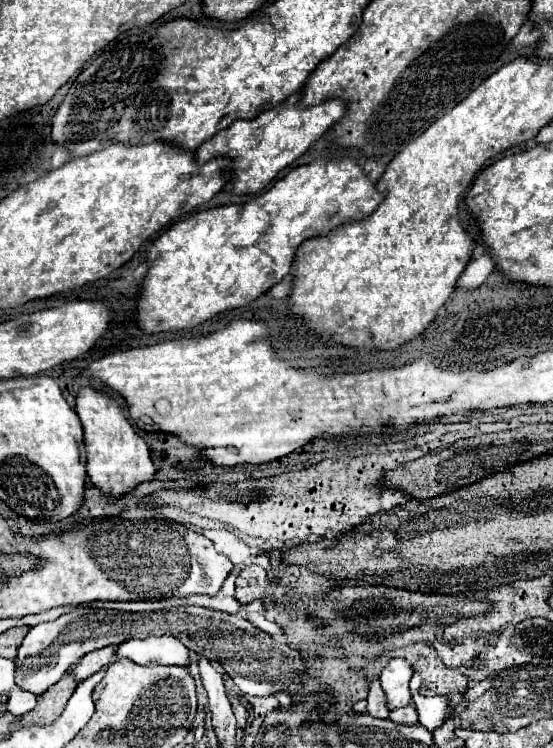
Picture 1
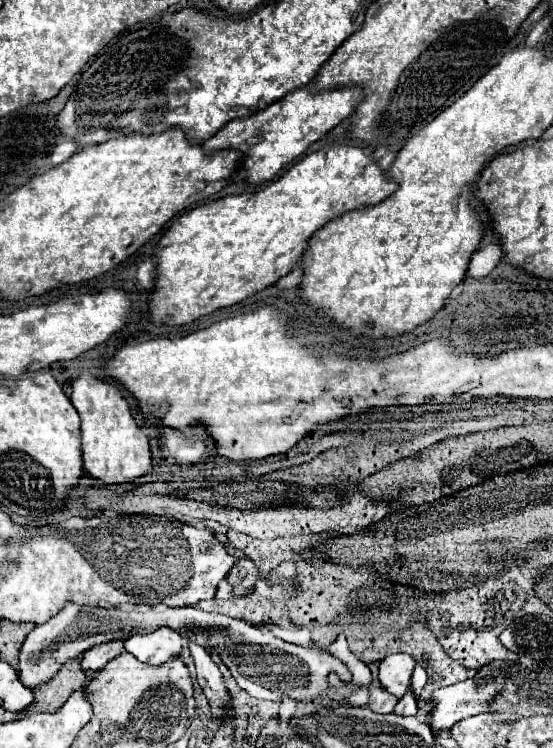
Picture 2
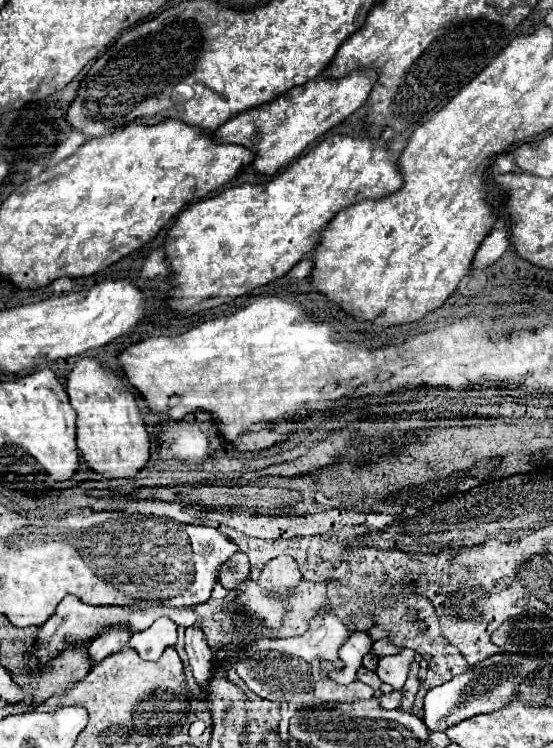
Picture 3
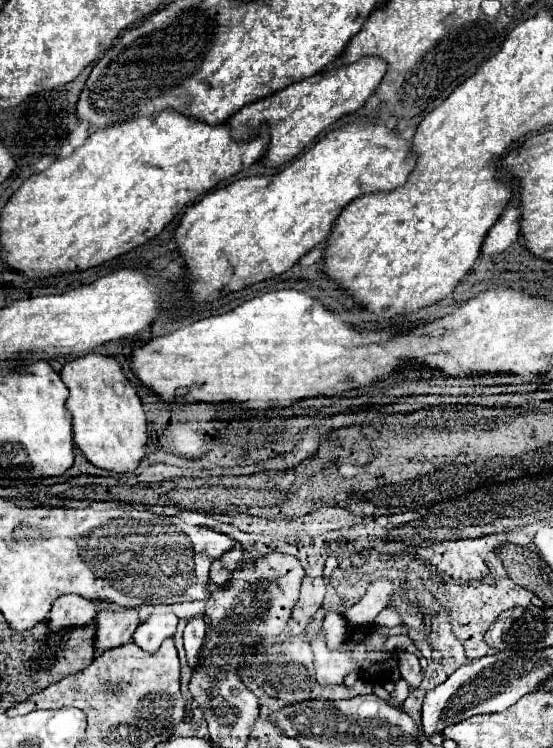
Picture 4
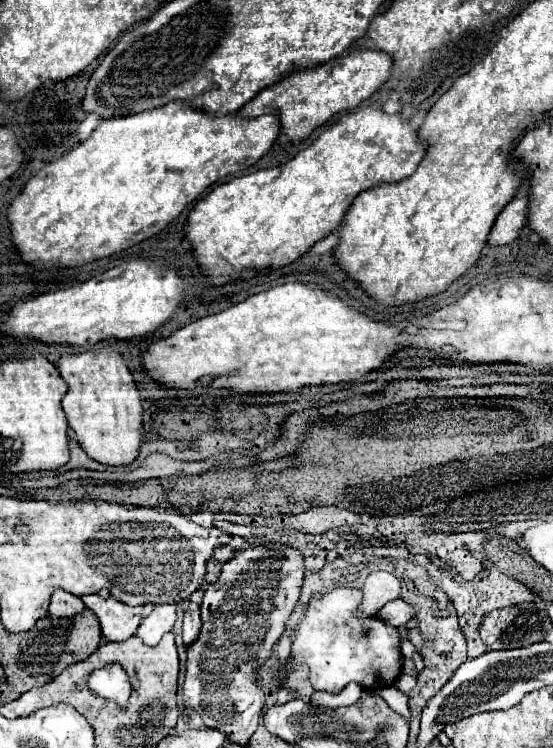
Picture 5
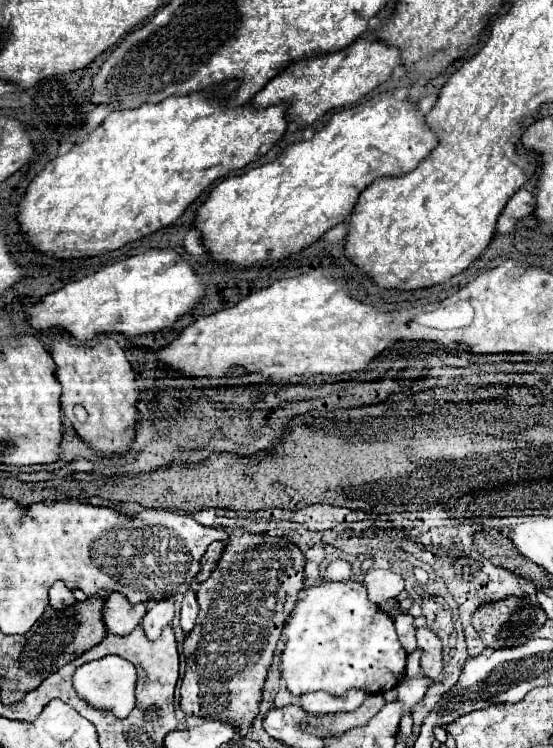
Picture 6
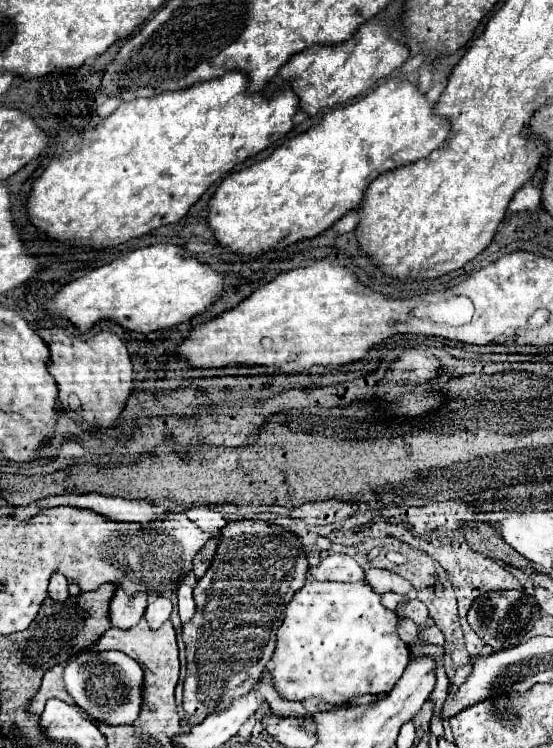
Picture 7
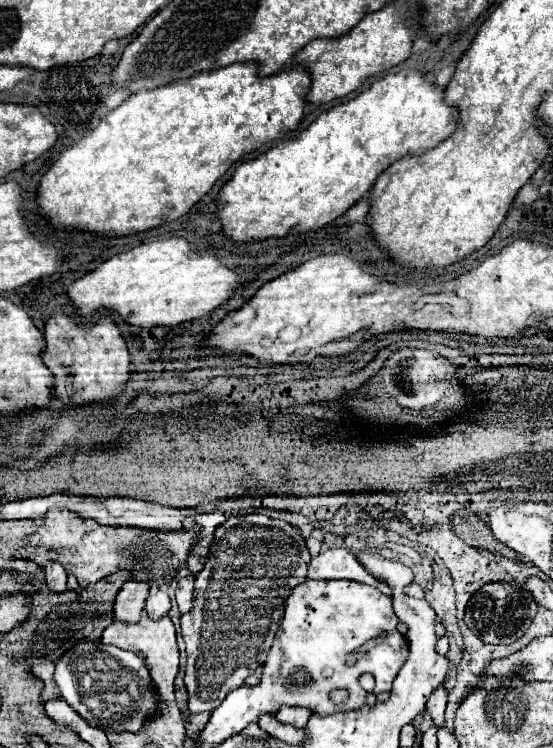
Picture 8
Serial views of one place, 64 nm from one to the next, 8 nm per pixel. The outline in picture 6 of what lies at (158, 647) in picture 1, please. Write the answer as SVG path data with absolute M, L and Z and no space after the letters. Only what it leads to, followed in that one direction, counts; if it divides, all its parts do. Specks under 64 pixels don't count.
M150 600L150 608L142 620L144 632L150 640L160 636L160 630L170 624L174 618L174 604L172 600Z

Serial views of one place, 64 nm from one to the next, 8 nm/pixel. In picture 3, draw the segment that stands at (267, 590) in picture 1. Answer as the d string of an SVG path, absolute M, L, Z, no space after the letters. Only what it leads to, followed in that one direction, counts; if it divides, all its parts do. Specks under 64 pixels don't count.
M238 550L236 556L232 556L232 560L228 560L228 564L224 564L224 568L220 568L218 582L228 590L236 590L238 584L248 578L248 574L250 574L248 556Z

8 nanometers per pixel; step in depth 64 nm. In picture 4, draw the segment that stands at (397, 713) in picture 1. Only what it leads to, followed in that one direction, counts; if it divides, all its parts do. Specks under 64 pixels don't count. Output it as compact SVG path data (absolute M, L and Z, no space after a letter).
M396 652L398 656L398 670L400 674L410 682L410 688L416 688L422 680L422 672L420 672L420 664L418 664L418 656L410 654L410 652Z

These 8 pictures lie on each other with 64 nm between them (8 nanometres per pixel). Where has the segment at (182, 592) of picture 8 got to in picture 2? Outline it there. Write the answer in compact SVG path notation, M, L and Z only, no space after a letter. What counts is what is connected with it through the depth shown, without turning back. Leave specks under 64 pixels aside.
M188 640L188 648L196 666L196 680L200 684L200 688L204 690L206 698L210 700L210 708L212 708L212 716L214 718L222 718L224 716L224 708L228 706L228 690L224 686L224 678L222 672L218 670L218 666L214 664L212 656L208 654L208 650L200 644L196 644L194 640Z

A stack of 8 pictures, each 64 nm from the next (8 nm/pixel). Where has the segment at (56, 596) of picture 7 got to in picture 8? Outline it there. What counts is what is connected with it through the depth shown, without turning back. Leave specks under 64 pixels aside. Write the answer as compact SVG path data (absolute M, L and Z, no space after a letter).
M48 562L44 566L44 570L46 570L46 584L48 584L50 590L54 590L54 592L66 590L66 570L64 570L64 566L60 566L58 562Z

